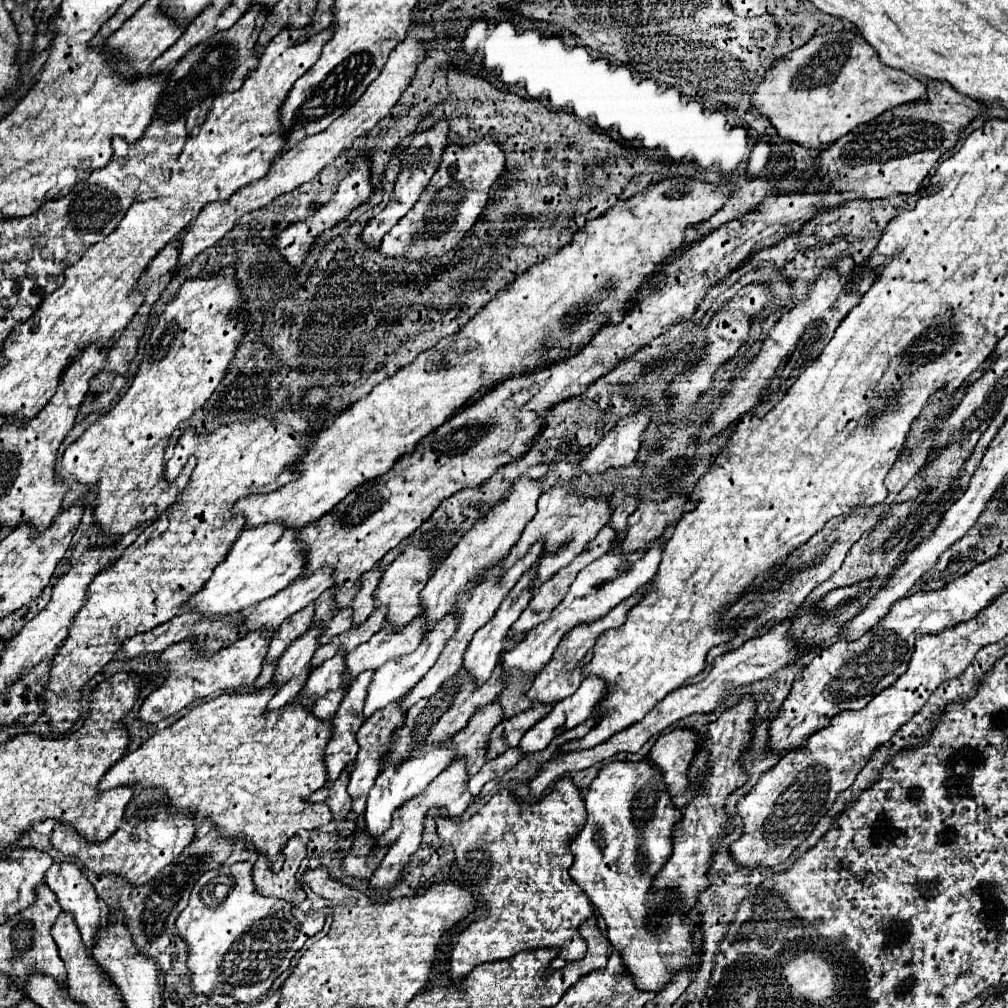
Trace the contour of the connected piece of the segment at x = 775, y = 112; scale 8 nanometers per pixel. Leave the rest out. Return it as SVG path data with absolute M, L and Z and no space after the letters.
M843 30L813 36L805 46L779 58L751 96L751 110L767 118L785 142L823 150L859 124L923 96L925 86L917 78L885 66L863 36Z

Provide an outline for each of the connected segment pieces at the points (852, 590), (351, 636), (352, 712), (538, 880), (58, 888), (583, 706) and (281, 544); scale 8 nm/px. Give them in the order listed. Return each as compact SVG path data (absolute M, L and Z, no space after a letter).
M866 580L851 586L837 588L828 593L827 596L823 596L823 598L815 604L815 608L817 608L819 612L830 612L838 609L840 607L839 604L845 603L850 597L859 598L861 596L860 592L869 588L871 584L871 580Z
M381 606L377 612L373 612L369 616L369 620L365 620L361 626L357 628L351 628L349 632L345 632L347 636L343 638L343 644L341 644L341 650L349 652L349 650L355 650L359 644L367 642L373 634L377 634L377 630L381 630L381 624L385 622L385 616L387 616L387 610L385 606Z
M367 670L365 674L359 674L335 718L333 718L333 736L329 740L329 746L325 750L325 764L327 764L327 782L335 782L341 774L341 770L351 764L355 758L357 758L357 730L361 728L361 722L365 722L365 716L363 716L363 704L365 704L365 696L367 696L367 690L369 690L369 684L373 680L373 670Z
M563 776L555 782L553 790L533 804L519 802L513 792L507 788L497 792L475 816L469 820L455 822L451 818L437 818L437 832L443 840L449 840L455 848L457 866L463 876L463 886L471 890L485 906L487 918L475 920L469 924L465 932L459 934L457 946L451 954L451 978L459 982L465 978L475 966L493 962L493 960L507 960L523 950L535 948L557 948L559 956L553 960L553 968L561 968L563 962L581 960L585 954L585 940L579 934L579 924L593 916L589 906L589 898L583 890L573 882L569 876L571 868L571 842L577 838L579 830L585 824L585 806L579 794L579 788L571 782L571 778Z
M53 862L53 866L45 874L45 884L57 894L61 908L73 914L83 942L87 950L91 950L95 932L99 930L101 922L97 892L93 884L73 862Z
M587 676L573 696L557 702L555 708L525 734L525 738L519 744L521 750L529 754L547 748L547 744L555 736L585 722L599 706L599 702L605 698L605 694L607 694L605 682L597 676Z
M267 522L243 530L229 556L225 562L221 562L221 566L217 566L205 588L197 592L183 608L199 608L205 616L225 616L235 612L249 612L261 600L275 596L303 574L301 570L305 568L307 548L297 542L297 536L297 528L289 528L277 522Z

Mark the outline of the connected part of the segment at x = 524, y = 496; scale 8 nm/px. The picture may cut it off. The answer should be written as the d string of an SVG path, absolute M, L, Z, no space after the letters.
M537 464L525 470L521 478L509 488L505 498L497 502L497 506L493 506L481 520L477 520L473 528L463 534L459 544L453 546L453 550L447 554L447 558L441 562L441 566L437 568L437 572L431 576L431 580L421 592L421 606L423 606L423 614L427 614L429 628L433 628L437 620L445 618L445 614L455 610L459 594L469 580L475 580L481 570L493 566L495 562L503 560L509 554L513 542L521 538L525 524L531 522L533 516L537 514L537 500L543 492L543 486L539 486L539 478L543 478L547 472L549 472L547 464Z

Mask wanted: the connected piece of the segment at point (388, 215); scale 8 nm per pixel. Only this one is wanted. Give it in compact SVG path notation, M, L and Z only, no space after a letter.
M439 120L431 130L413 136L413 144L407 150L403 150L403 154L399 156L399 160L401 160L401 174L397 178L397 184L395 184L393 198L391 198L389 206L379 216L375 216L365 226L365 230L361 234L361 240L365 240L365 244L379 244L381 238L391 230L391 226L395 226L415 206L415 202L419 200L423 188L427 186L429 178L435 174L435 170L439 166L441 154L443 154L445 146L447 146L447 132L449 132L449 128L445 126L445 120Z

